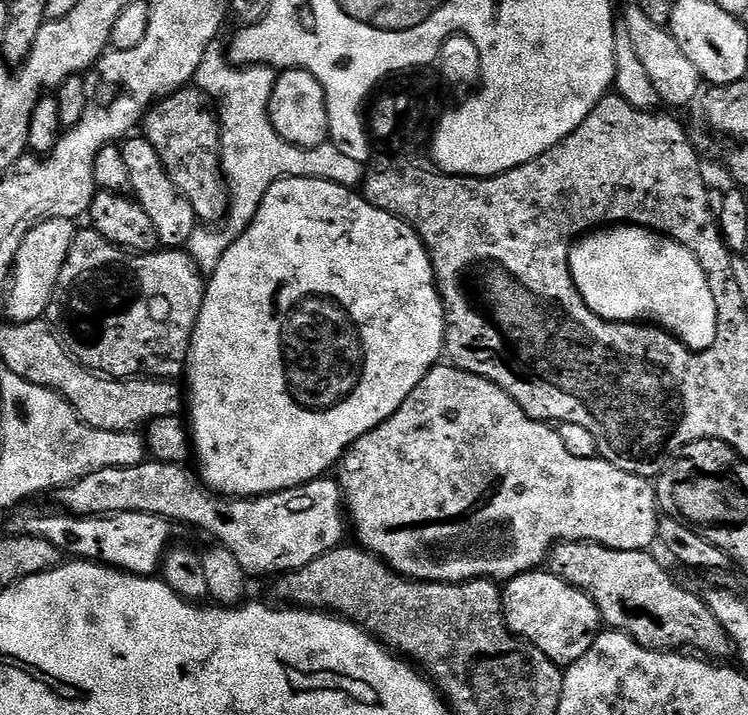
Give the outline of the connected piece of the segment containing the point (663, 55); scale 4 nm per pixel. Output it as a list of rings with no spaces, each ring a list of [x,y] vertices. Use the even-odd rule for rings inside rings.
[[[634,2],[629,3],[629,8],[622,16],[622,23],[629,30],[636,54],[638,54],[643,68],[646,69],[647,77],[653,83],[659,99],[664,104],[666,102],[673,104],[676,108],[684,108],[696,95],[696,99],[701,95],[702,81],[698,70],[694,66],[694,62],[690,62],[690,58],[686,58],[686,54],[682,54],[678,42],[674,42],[667,27],[650,22],[650,18],[646,18],[646,14],[642,14],[642,10]]]

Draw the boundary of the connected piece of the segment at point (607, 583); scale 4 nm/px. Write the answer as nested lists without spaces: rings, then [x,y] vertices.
[[[575,540],[557,544],[548,554],[546,568],[566,583],[582,589],[596,603],[600,619],[609,629],[627,632],[644,648],[695,650],[708,658],[731,657],[732,639],[718,618],[714,618],[707,601],[675,584],[671,574],[652,554],[648,550],[614,550]]]

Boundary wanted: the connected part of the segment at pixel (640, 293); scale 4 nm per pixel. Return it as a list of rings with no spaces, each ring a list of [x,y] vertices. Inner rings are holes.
[[[608,226],[603,230],[593,230],[579,237],[576,243],[572,245],[570,274],[574,278],[576,288],[586,302],[586,306],[590,306],[590,310],[594,310],[594,314],[598,314],[602,319],[621,322],[651,322],[653,325],[663,328],[664,331],[672,333],[692,352],[710,350],[710,346],[714,346],[714,338],[718,334],[718,306],[710,282],[706,282],[706,274],[702,270],[702,266],[698,266],[698,258],[694,258],[694,254],[690,254],[690,250],[686,250],[686,246],[668,239],[667,236],[661,236],[659,232],[650,228],[635,226]]]

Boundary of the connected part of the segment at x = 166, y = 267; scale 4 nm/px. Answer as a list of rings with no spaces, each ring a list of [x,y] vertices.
[[[85,226],[77,231],[74,242],[70,242],[70,254],[66,254],[62,274],[58,274],[46,320],[72,357],[94,373],[114,380],[180,378],[186,372],[188,351],[202,310],[205,287],[205,277],[187,251],[125,252],[102,238],[95,228]]]

